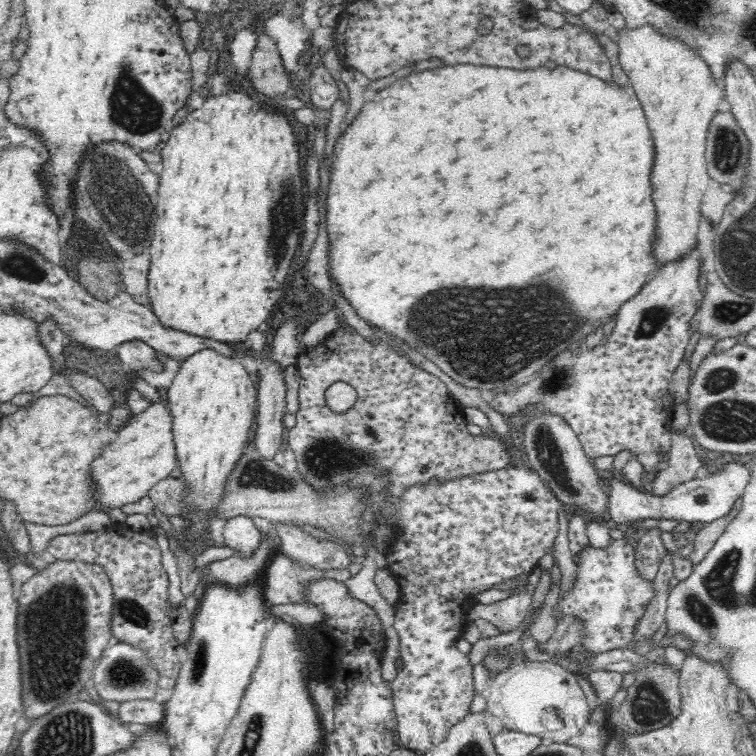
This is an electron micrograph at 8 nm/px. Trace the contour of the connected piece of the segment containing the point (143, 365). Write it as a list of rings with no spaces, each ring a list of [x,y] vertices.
[[[132,339],[121,342],[115,346],[121,362],[134,373],[149,369],[153,372],[162,372],[164,364],[155,360],[154,349],[140,339]]]

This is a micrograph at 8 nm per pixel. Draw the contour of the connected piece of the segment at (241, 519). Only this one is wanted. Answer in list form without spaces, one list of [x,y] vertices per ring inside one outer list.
[[[243,515],[226,519],[222,528],[224,543],[242,558],[250,558],[260,548],[262,535],[252,523],[252,517]]]

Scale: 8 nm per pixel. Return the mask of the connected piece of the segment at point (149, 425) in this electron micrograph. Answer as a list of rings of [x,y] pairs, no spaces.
[[[152,403],[144,412],[133,415],[130,424],[118,430],[112,444],[108,444],[104,448],[102,456],[92,464],[92,477],[98,483],[98,491],[102,493],[102,498],[100,498],[102,499],[102,508],[105,510],[121,508],[126,503],[144,498],[157,482],[168,478],[178,468],[173,422],[170,410],[166,409],[162,403]]]

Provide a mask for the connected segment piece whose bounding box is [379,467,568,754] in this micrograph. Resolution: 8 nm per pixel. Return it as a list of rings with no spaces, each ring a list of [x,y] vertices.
[[[509,467],[502,470],[488,471],[485,473],[472,473],[452,477],[451,479],[438,479],[432,477],[426,482],[416,483],[405,488],[398,496],[397,501],[391,504],[391,512],[394,518],[390,519],[392,525],[392,537],[390,537],[390,546],[384,555],[380,555],[379,563],[390,571],[394,580],[398,582],[400,588],[400,597],[394,604],[394,622],[393,627],[397,636],[398,660],[400,668],[397,668],[396,676],[390,684],[391,701],[393,712],[397,720],[397,738],[400,746],[415,751],[417,754],[425,753],[434,748],[436,744],[445,739],[446,733],[460,721],[464,720],[470,714],[470,706],[474,700],[476,687],[474,687],[474,666],[470,660],[460,652],[460,638],[464,636],[464,630],[470,620],[466,619],[468,610],[474,606],[476,596],[492,590],[507,580],[514,579],[521,574],[535,576],[537,573],[538,561],[550,554],[550,550],[555,546],[555,541],[559,538],[561,527],[561,512],[568,511],[562,501],[547,487],[547,483],[534,470],[528,468]]]

